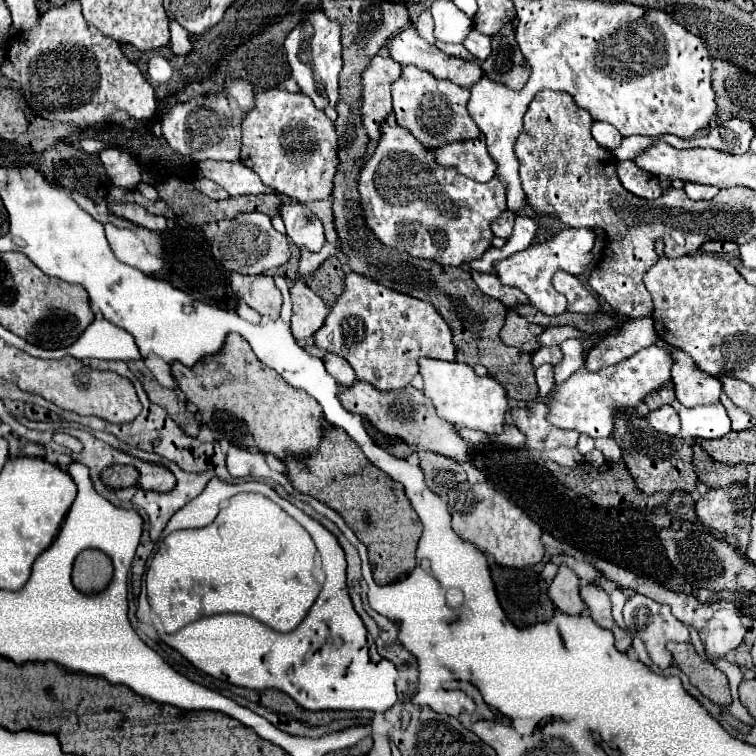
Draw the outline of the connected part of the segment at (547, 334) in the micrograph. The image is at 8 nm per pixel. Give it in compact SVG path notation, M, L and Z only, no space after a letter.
M554 326L554 328L546 328L540 338L538 338L538 344L540 348L544 346L560 346L564 340L568 338L576 338L579 340L586 339L589 335L585 332L576 330L572 326Z

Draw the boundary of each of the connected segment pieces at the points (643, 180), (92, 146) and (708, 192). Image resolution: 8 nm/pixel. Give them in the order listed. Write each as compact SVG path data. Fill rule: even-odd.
M632 160L618 162L616 172L624 188L640 198L658 198L662 194L660 180L654 174L648 174L642 168L638 168Z
M86 138L80 141L80 148L88 154L98 154L108 146L100 140Z
M686 182L686 194L688 194L690 200L712 200L718 194L718 188L716 186Z

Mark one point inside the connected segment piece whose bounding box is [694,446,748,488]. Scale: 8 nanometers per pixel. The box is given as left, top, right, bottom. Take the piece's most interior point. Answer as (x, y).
(715, 475)

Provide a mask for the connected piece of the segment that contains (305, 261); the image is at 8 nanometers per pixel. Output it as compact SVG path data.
M324 244L320 248L320 252L308 252L308 250L302 250L302 256L300 256L300 268L298 268L298 274L300 276L308 276L312 270L316 270L326 258L330 258L334 254L334 250L330 248L330 244Z

